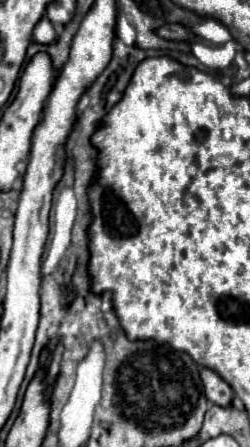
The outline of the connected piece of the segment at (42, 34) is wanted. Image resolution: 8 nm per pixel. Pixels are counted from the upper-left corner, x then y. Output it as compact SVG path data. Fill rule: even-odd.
M42 18L34 28L34 42L38 42L38 44L54 44L56 38L58 38L58 34L56 34L54 26L50 24L50 20Z

